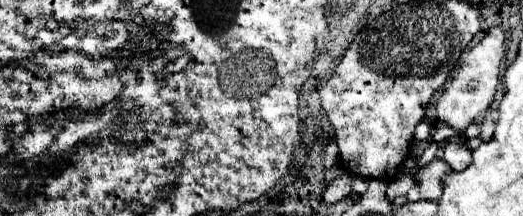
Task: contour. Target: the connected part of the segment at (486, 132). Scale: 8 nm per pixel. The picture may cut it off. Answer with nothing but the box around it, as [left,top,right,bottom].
[481,113,495,141]

